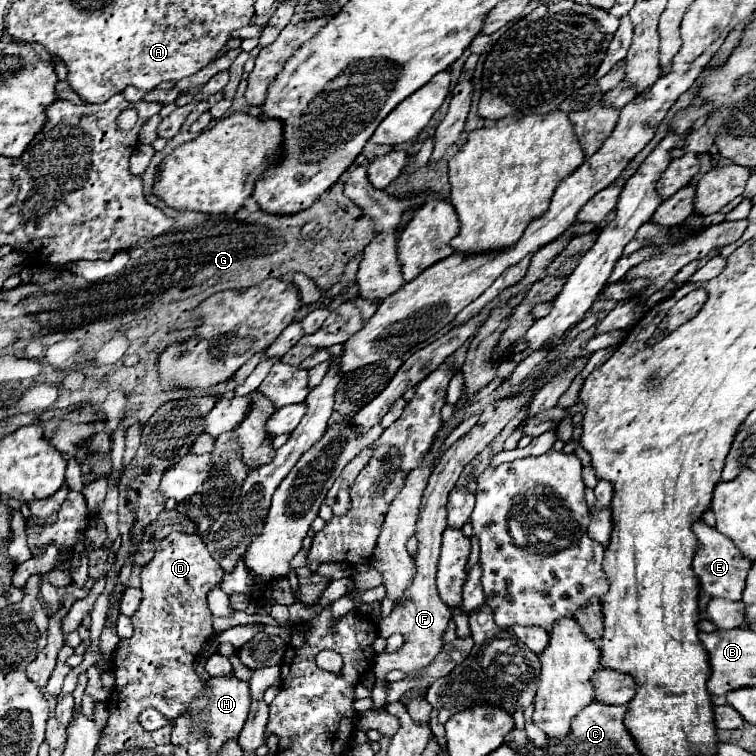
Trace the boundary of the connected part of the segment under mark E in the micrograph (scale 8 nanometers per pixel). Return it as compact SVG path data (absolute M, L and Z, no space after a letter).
M696 520L692 526L696 538L698 538L698 548L696 548L696 556L692 562L694 574L700 580L700 588L710 596L710 598L726 598L726 600L740 600L742 598L742 590L744 590L744 580L746 574L752 566L752 562L748 562L732 544L732 540L728 540L728 536L720 534L718 530L714 530L712 526L708 526L702 520Z

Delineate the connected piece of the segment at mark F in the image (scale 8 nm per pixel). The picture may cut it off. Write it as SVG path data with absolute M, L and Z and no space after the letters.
M520 394L520 396L510 396L510 398L504 398L504 400L490 402L486 406L486 410L482 412L480 420L476 422L476 426L472 426L472 430L466 436L462 436L458 442L454 442L444 452L440 464L430 474L428 486L424 490L422 506L420 506L420 516L418 516L418 522L416 522L416 538L418 538L420 544L418 544L418 552L414 556L414 562L416 562L414 582L412 582L412 586L406 592L404 604L400 604L400 608L394 608L392 614L388 618L382 618L380 624L378 624L378 634L380 636L388 638L394 632L400 632L406 638L406 642L404 642L404 646L398 652L392 652L392 654L382 652L382 654L378 654L372 668L398 668L406 676L416 676L418 672L426 670L432 664L432 660L442 652L442 648L444 648L442 636L444 636L446 626L448 626L448 620L452 616L450 616L448 606L440 600L440 596L436 592L436 564L438 564L438 556L440 556L442 532L446 530L446 510L444 510L444 506L448 502L448 494L456 486L456 480L458 480L460 472L464 470L464 466L484 446L488 446L494 440L494 436L518 414L518 410L528 400L530 400L530 396L522 396Z

